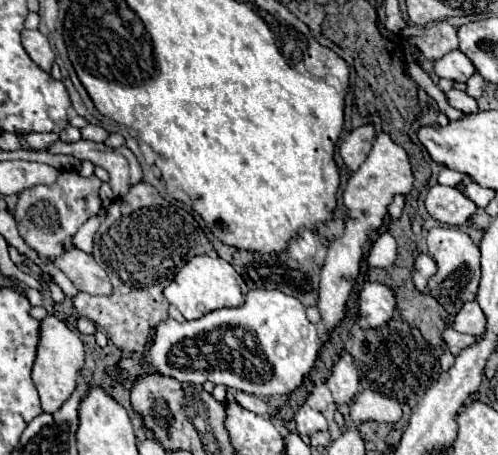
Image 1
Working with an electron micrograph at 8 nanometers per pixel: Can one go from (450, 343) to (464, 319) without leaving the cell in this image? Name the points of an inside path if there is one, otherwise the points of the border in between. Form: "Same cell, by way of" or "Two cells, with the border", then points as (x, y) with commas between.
Two cells, with the border (449, 326), (452, 329), (459, 331), (460, 333), (477, 336)

